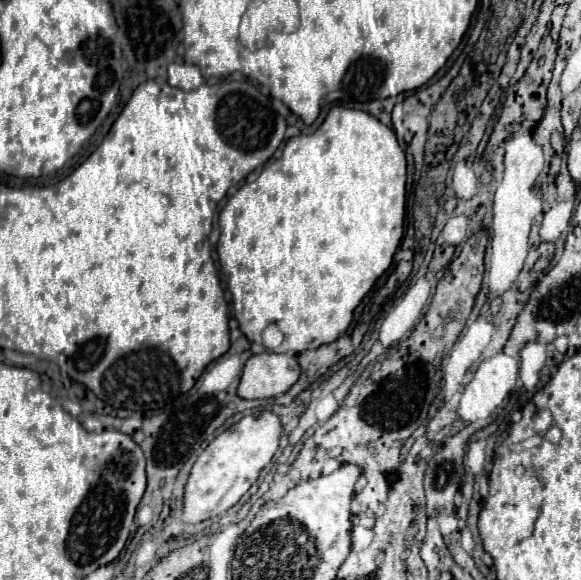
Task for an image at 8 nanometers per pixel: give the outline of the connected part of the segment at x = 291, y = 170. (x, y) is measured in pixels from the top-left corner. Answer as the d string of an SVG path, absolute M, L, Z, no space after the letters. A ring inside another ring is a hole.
M335 103L326 114L326 120L322 122L322 126L314 132L314 134L298 134L292 136L284 150L282 156L278 160L271 161L260 176L250 182L250 184L242 184L238 188L238 192L234 196L228 198L224 208L220 210L218 216L218 228L220 237L217 243L218 262L222 266L222 274L228 278L227 288L232 294L231 306L234 317L240 324L240 330L244 332L244 336L254 342L260 344L265 349L264 342L260 338L262 330L276 322L280 326L280 330L284 332L284 342L276 348L276 350L268 350L271 352L292 352L292 354L300 354L304 350L312 350L318 348L322 344L330 344L334 342L340 334L347 331L350 322L352 322L352 312L354 308L362 302L362 298L370 292L370 288L376 284L378 276L382 276L388 266L392 264L392 258L400 247L405 234L405 213L406 213L406 178L407 178L407 162L405 152L400 148L396 134L384 126L378 118L374 118L368 112L362 112L354 108L349 108L341 103Z

